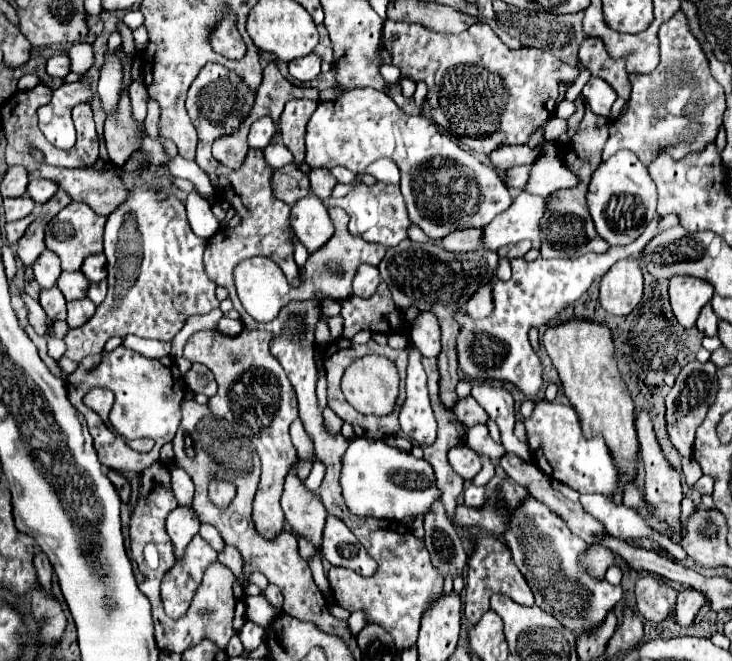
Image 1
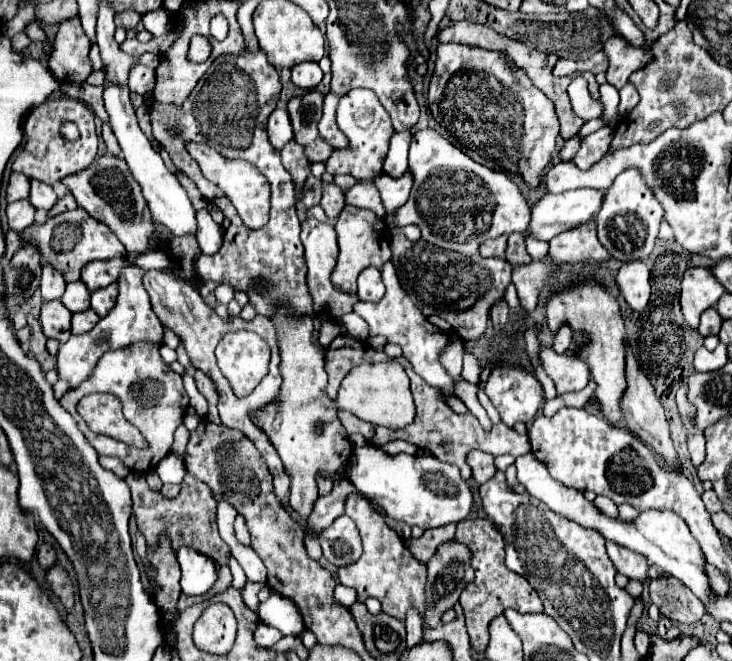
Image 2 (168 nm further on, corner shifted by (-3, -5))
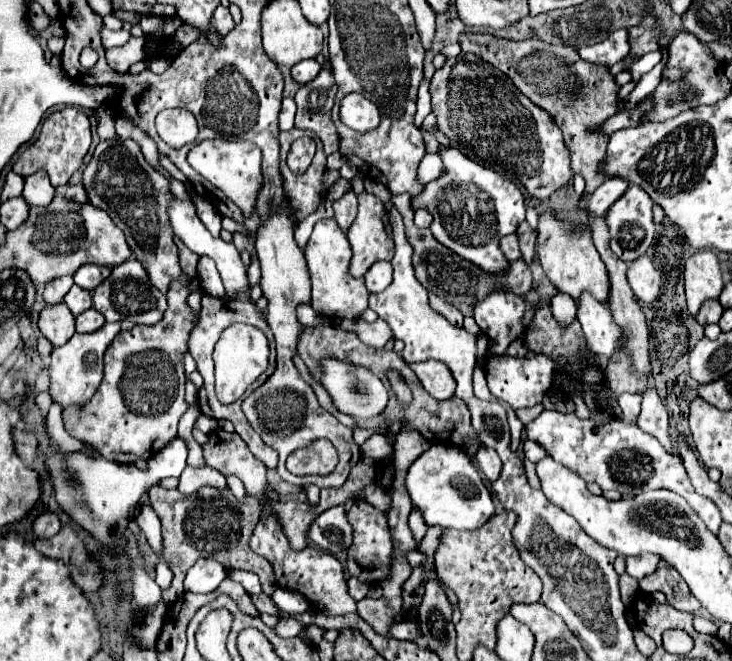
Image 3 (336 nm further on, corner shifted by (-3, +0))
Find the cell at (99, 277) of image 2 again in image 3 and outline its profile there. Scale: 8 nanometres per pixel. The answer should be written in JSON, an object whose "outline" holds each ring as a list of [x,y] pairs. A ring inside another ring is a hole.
{"outline":[[[86,263],[74,275],[74,283],[88,289],[88,291],[92,291],[96,285],[100,285],[110,275],[112,269],[114,267],[110,267],[110,265],[90,265],[90,263]]]}

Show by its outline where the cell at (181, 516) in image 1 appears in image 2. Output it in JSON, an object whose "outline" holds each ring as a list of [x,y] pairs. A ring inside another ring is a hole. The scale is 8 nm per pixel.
{"outline":[[[180,548],[178,550],[178,564],[182,568],[180,586],[182,586],[182,592],[188,596],[206,594],[218,580],[214,562],[210,558],[206,558],[204,554],[198,554],[196,550]]]}

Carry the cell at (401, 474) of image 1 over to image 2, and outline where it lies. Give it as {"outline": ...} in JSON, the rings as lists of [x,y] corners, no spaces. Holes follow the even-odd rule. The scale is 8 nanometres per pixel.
{"outline":[[[364,446],[354,450],[346,476],[368,500],[380,504],[390,518],[422,530],[446,526],[450,522],[458,524],[470,516],[474,506],[472,490],[468,482],[462,480],[458,466],[438,462],[434,456],[388,456],[374,446]]]}

